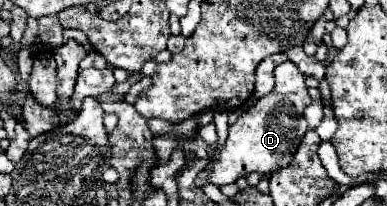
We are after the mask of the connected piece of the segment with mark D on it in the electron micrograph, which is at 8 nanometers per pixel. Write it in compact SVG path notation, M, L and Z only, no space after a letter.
M292 62L276 66L274 78L276 78L274 90L268 96L260 98L258 104L254 104L250 110L242 112L238 120L230 126L228 140L220 148L216 160L212 160L210 170L202 170L196 176L194 180L196 188L202 188L204 184L214 184L220 188L226 184L234 184L238 178L248 176L252 172L270 176L290 164L302 136L308 130L308 122L304 120L302 112L312 100L304 84L306 76Z

